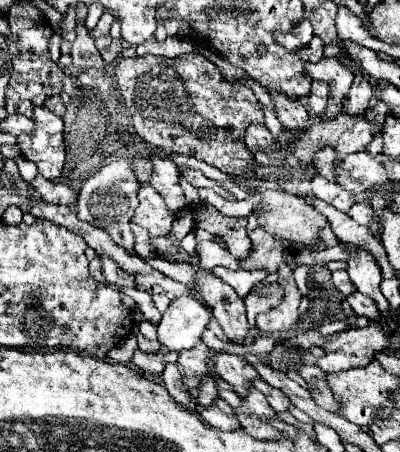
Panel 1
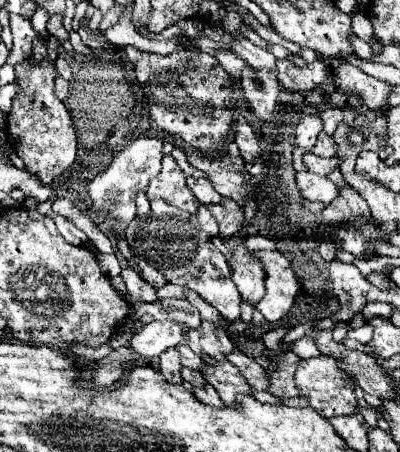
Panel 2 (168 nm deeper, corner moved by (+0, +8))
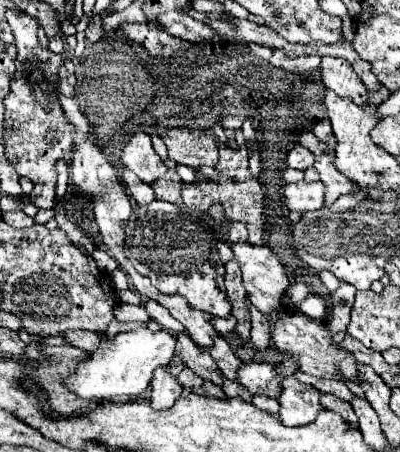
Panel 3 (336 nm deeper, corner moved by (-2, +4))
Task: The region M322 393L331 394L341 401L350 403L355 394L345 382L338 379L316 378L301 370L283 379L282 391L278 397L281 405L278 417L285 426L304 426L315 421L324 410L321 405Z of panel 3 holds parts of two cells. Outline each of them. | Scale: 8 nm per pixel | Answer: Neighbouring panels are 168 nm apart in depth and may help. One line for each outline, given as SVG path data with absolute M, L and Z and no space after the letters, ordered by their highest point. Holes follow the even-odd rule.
M301 370L295 371L294 375L296 375L299 381L303 381L310 384L310 386L314 386L314 388L317 388L317 390L321 391L321 393L336 396L336 398L340 398L341 401L350 403L353 398L356 397L355 394L353 394L353 392L351 392L351 390L347 387L347 384L341 380L316 378L310 374L301 372Z
M296 375L285 377L278 397L278 403L281 405L278 417L285 426L310 424L316 420L318 413L324 410L321 395L321 391L299 381Z

